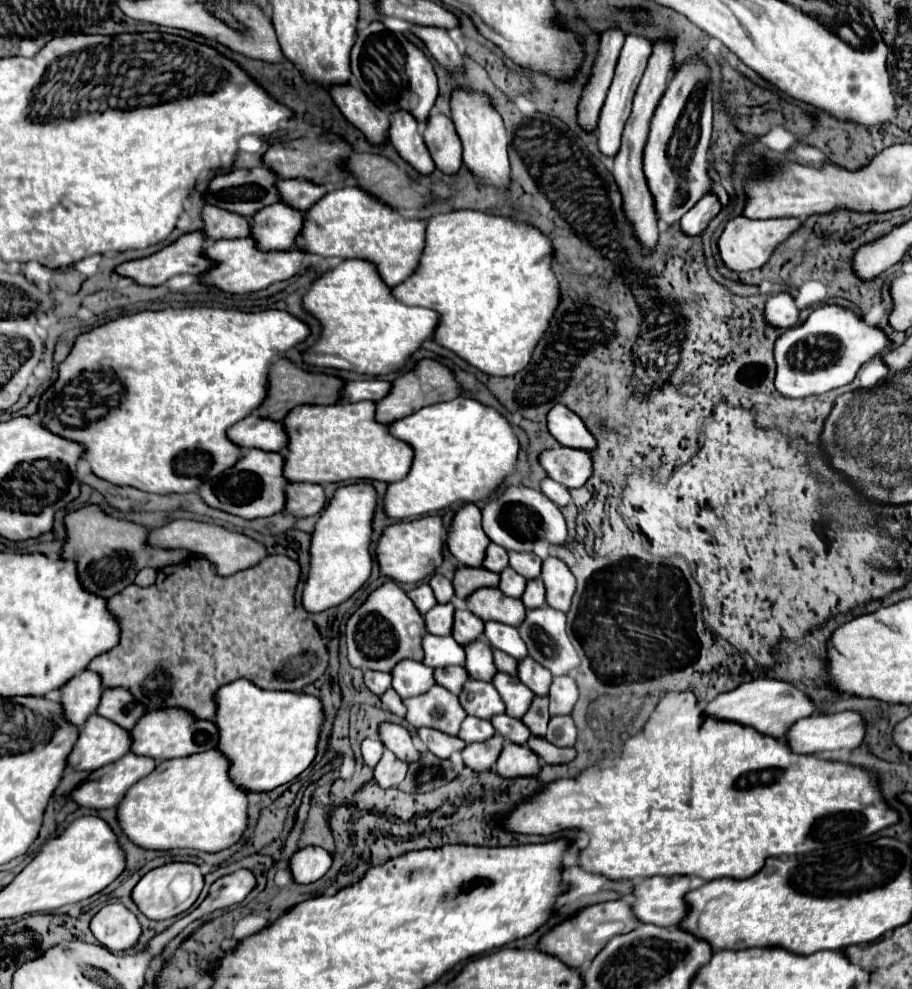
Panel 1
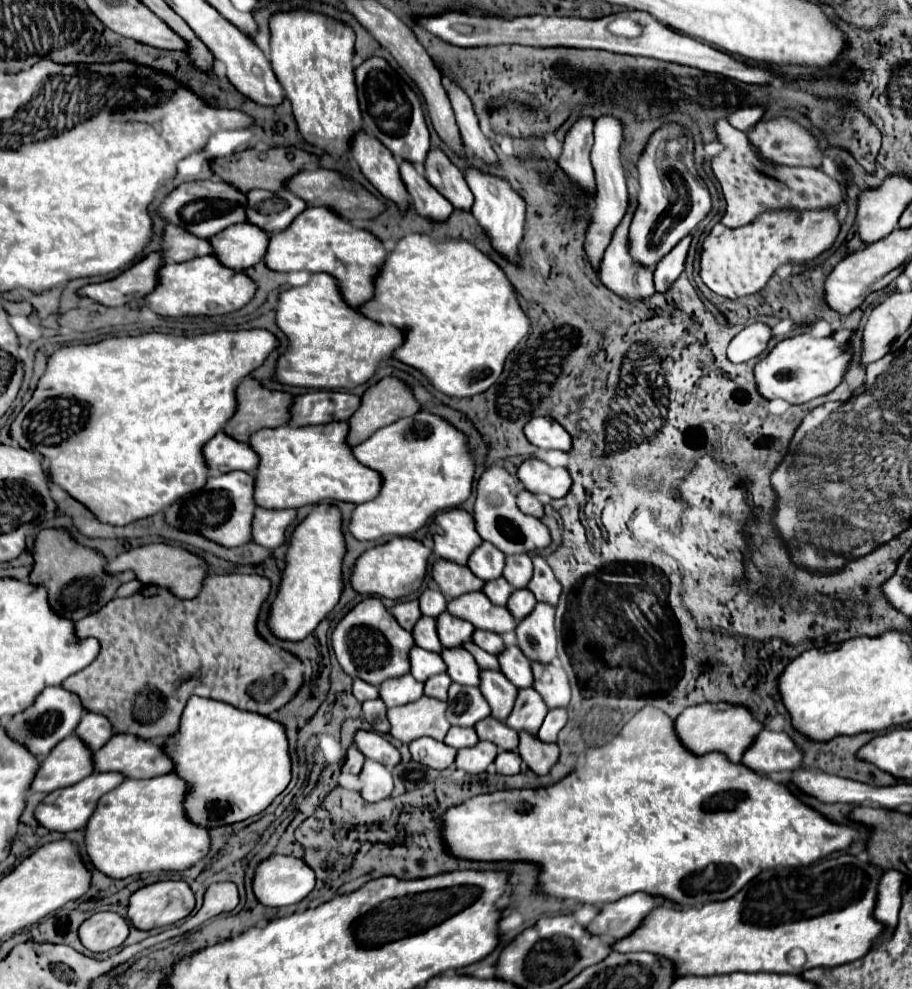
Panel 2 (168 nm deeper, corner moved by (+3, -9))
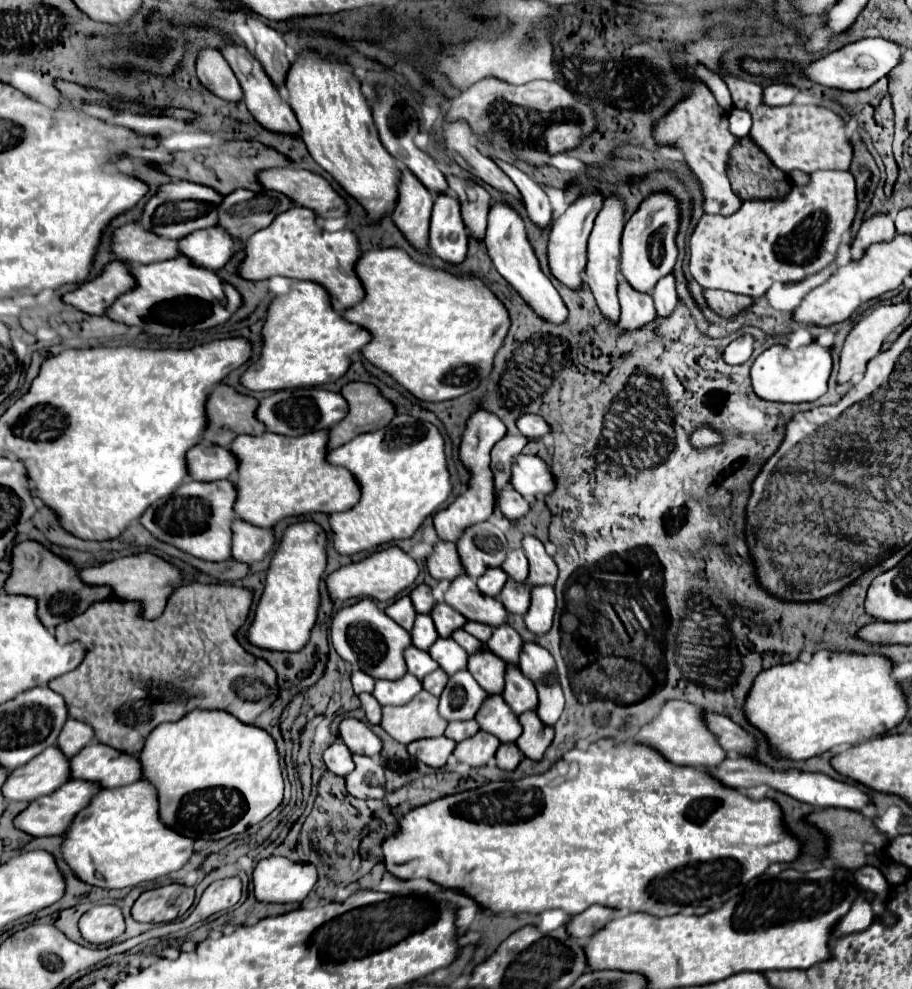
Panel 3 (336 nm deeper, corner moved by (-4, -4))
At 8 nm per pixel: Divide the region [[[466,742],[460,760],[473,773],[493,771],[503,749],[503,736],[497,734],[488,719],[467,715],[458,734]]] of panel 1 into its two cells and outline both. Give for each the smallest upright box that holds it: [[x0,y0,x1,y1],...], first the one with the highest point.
[[459,715,496,744],[460,734,503,773]]

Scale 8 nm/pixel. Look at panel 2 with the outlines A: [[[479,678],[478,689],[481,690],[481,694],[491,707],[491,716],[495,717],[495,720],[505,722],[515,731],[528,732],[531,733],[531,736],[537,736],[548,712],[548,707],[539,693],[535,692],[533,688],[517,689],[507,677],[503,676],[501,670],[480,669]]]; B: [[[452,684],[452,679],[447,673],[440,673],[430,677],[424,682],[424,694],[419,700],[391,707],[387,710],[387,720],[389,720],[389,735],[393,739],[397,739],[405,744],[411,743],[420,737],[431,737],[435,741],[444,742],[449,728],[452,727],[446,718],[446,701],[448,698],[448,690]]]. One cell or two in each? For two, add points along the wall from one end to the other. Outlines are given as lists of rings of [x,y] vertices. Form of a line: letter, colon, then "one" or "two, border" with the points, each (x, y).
A: two, border (518, 689), (513, 707), (505, 721)
B: two, border (423, 694), (433, 696), (445, 702)

